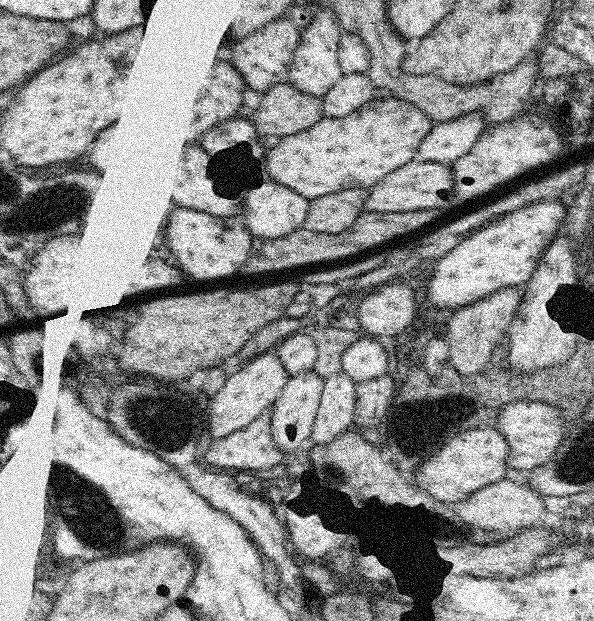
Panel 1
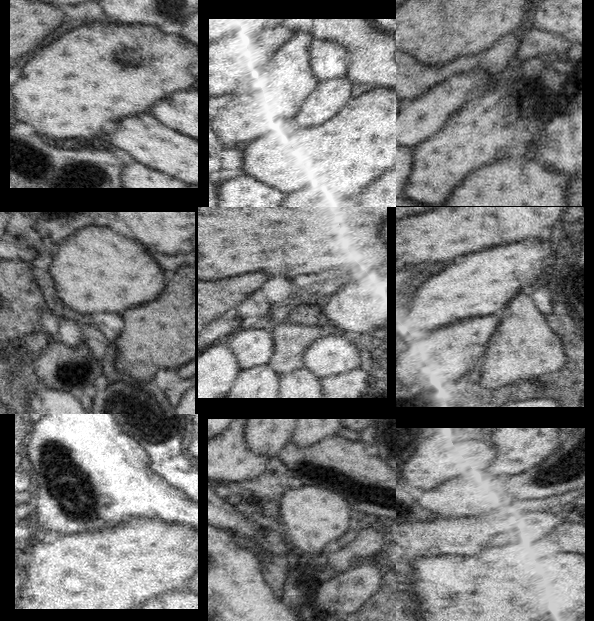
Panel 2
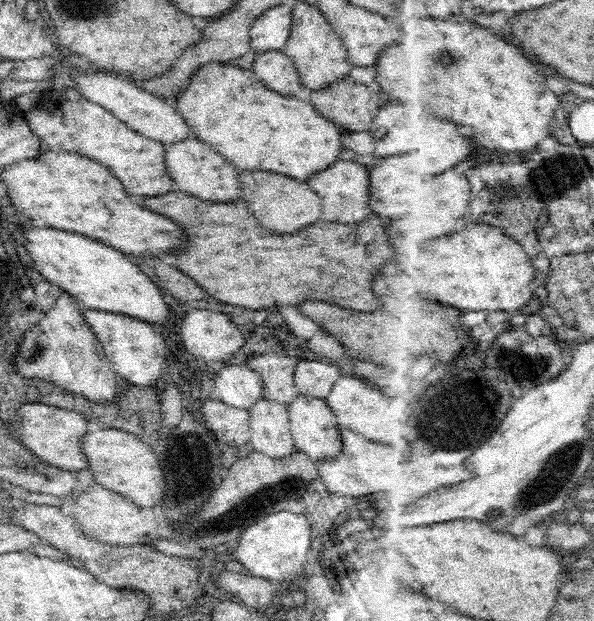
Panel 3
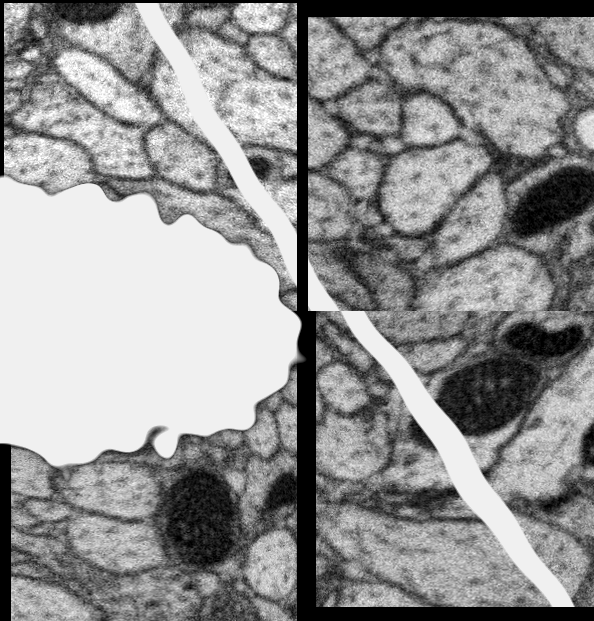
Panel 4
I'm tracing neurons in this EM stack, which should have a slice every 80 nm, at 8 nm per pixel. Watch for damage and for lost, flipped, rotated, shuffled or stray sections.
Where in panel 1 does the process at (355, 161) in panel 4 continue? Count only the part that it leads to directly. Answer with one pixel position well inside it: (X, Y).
(269, 210)

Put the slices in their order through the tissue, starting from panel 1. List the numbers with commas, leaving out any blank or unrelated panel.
1, 2, 3, 4

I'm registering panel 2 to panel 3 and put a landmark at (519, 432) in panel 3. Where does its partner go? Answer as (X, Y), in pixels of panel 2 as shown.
(94, 419)

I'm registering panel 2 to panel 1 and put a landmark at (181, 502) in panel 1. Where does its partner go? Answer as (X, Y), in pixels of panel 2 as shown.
(168, 496)

